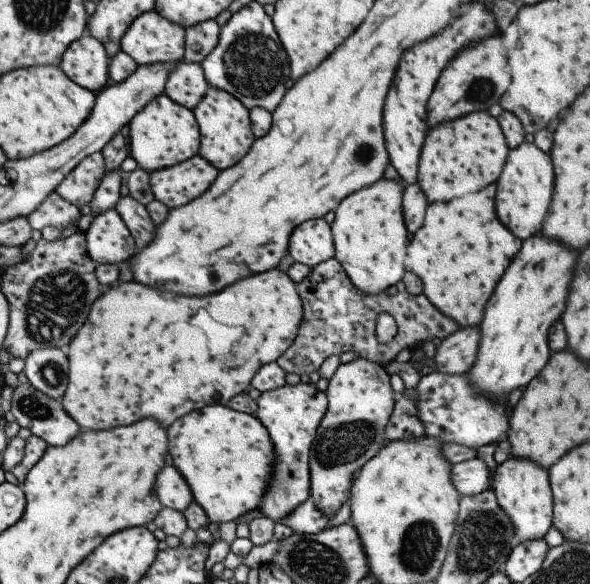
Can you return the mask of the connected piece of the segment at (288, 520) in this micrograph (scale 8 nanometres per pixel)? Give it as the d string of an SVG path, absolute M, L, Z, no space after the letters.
M309 496L302 504L297 504L283 519L274 522L288 526L292 533L305 535L320 532L329 519L314 506Z

